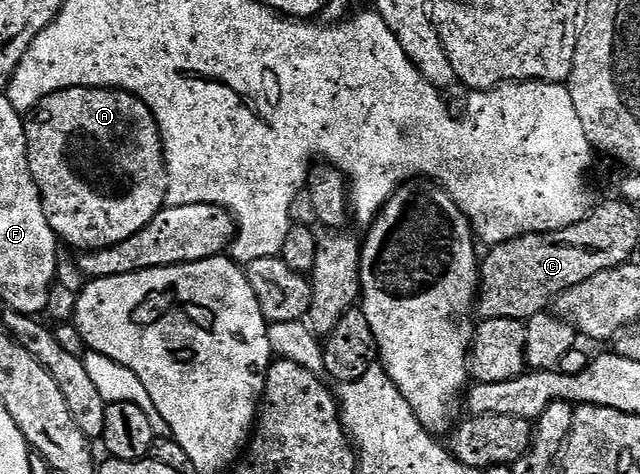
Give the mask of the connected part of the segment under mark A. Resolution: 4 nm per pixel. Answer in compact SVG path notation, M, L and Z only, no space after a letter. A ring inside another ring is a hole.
M69 88L68 90L60 90L56 94L41 100L38 107L29 113L25 125L28 164L31 167L32 178L35 179L36 186L39 187L44 214L47 215L52 230L63 245L71 244L72 247L78 248L77 250L116 246L116 242L124 242L124 238L132 238L132 234L144 230L144 226L148 226L148 222L152 222L152 218L156 218L156 214L167 207L168 174L166 173L166 155L162 149L162 135L152 110L139 96L124 92L120 88Z

